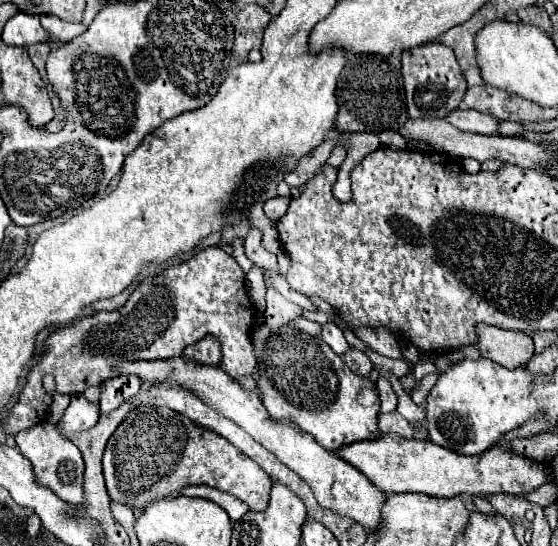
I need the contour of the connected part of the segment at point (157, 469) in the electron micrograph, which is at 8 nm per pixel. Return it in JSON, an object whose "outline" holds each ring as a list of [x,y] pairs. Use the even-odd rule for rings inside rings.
{"outline":[[[136,407],[132,413],[128,413],[128,417],[108,439],[104,451],[104,479],[110,499],[126,503],[130,509],[144,509],[148,503],[156,499],[178,497],[178,489],[186,485],[210,485],[214,489],[236,495],[238,499],[248,503],[252,511],[264,511],[268,505],[266,499],[272,489],[272,479],[250,457],[240,453],[240,449],[236,449],[230,441],[226,441],[210,429],[196,425],[188,417],[168,407]]]}

